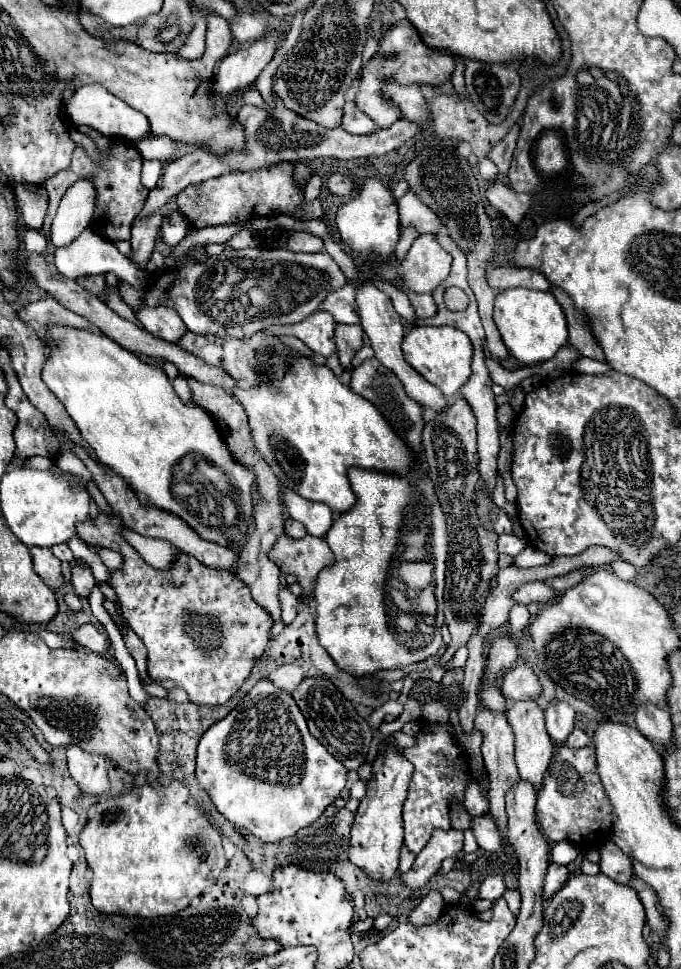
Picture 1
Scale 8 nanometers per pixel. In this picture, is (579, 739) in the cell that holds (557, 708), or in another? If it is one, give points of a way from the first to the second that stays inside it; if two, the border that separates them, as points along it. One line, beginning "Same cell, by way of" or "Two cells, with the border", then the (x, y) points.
Two cells, with the border (565, 743), (567, 741), (567, 738), (571, 735), (571, 732), (576, 727)

